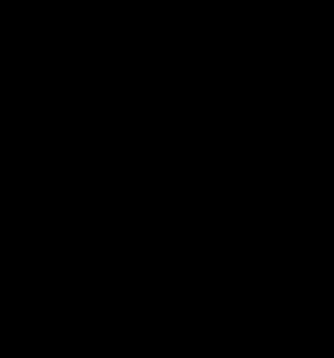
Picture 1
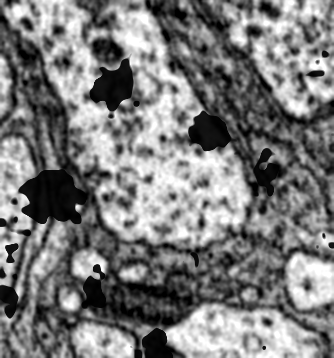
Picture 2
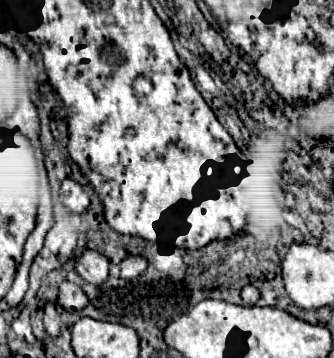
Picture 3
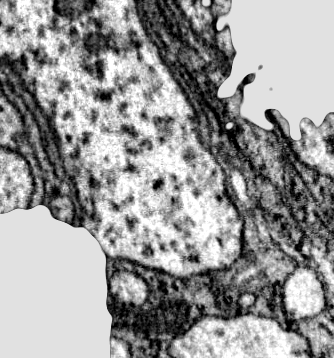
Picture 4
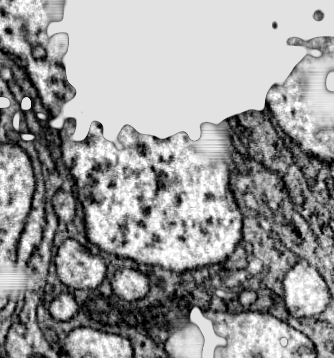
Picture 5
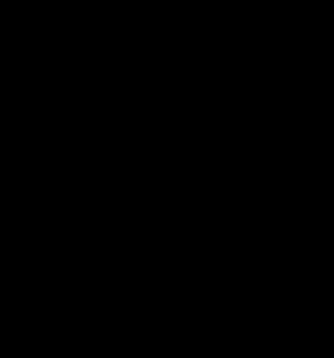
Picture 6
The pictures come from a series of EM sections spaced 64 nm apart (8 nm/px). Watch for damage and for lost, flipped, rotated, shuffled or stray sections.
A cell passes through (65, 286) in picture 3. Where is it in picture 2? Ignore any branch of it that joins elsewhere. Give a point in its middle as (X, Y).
(69, 298)

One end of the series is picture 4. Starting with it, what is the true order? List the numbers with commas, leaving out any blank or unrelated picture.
4, 5, 2, 3

